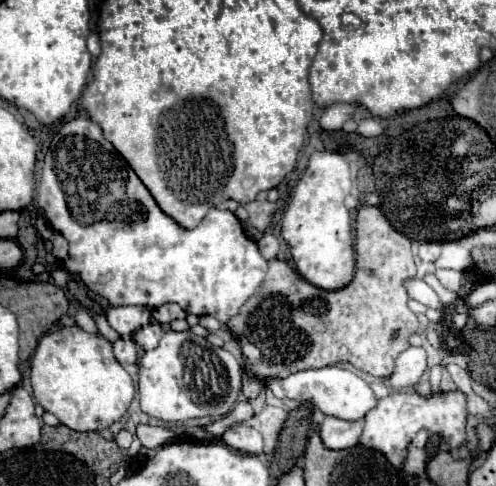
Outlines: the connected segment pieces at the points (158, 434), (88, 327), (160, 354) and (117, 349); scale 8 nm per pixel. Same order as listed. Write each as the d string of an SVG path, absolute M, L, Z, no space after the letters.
M143 424L137 426L137 438L141 440L141 444L145 448L157 448L157 446L169 442L173 436L175 434L165 428L153 428L153 426L143 426Z
M83 308L77 310L75 320L77 320L77 324L79 324L85 332L89 332L89 334L99 334L99 332L97 332L97 326L95 326L95 322L93 322L93 318L89 316L87 310L83 310Z
M167 330L157 348L139 360L139 404L141 410L163 422L227 416L241 390L241 366L233 354L209 344L193 332Z
M119 338L113 342L113 352L115 358L121 364L135 364L137 362L137 346L131 338Z

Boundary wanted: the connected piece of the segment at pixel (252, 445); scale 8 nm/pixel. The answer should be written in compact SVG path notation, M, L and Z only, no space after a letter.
M235 424L235 426L227 428L221 438L233 450L239 450L239 452L245 452L245 454L261 454L263 452L261 434L251 426Z

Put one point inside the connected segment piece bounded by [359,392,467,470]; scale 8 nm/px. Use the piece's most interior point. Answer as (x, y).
(389, 428)

